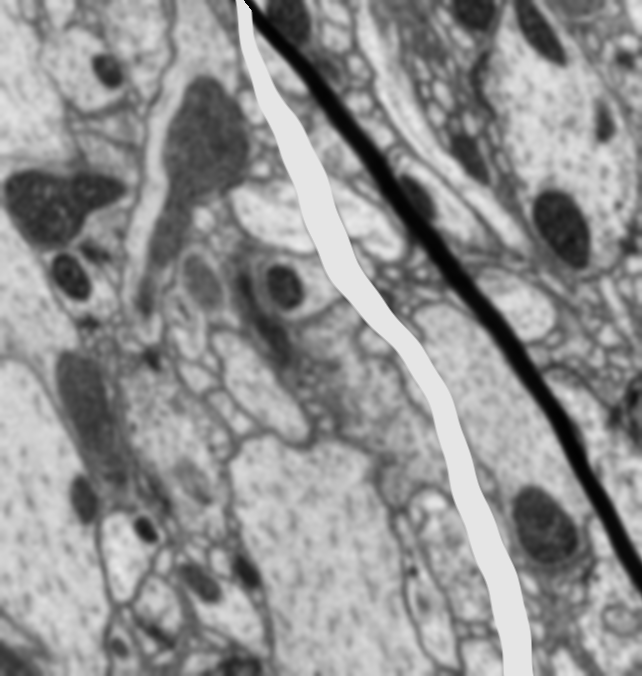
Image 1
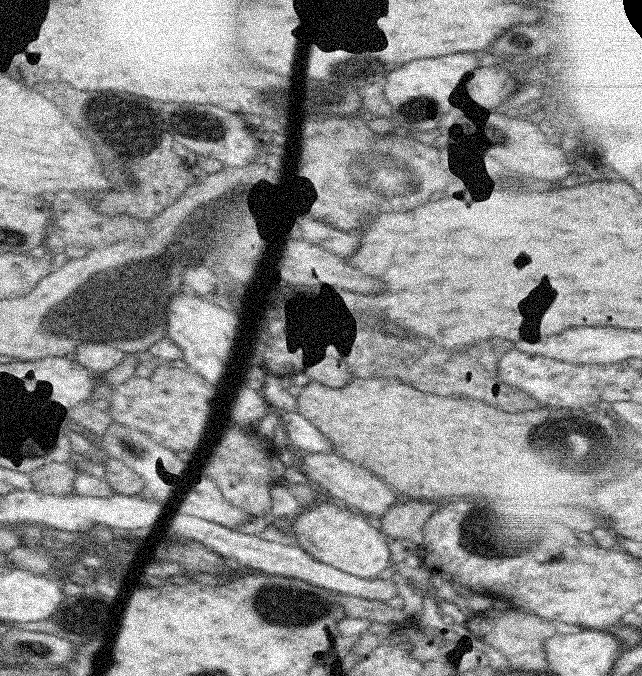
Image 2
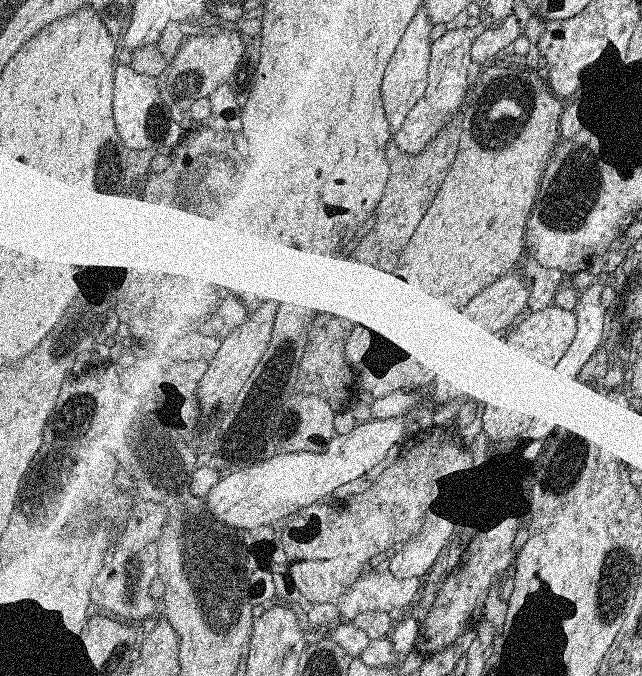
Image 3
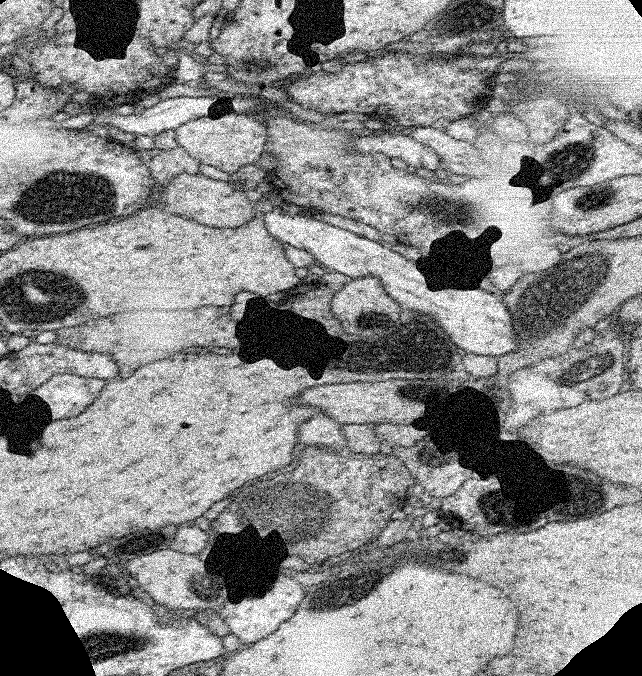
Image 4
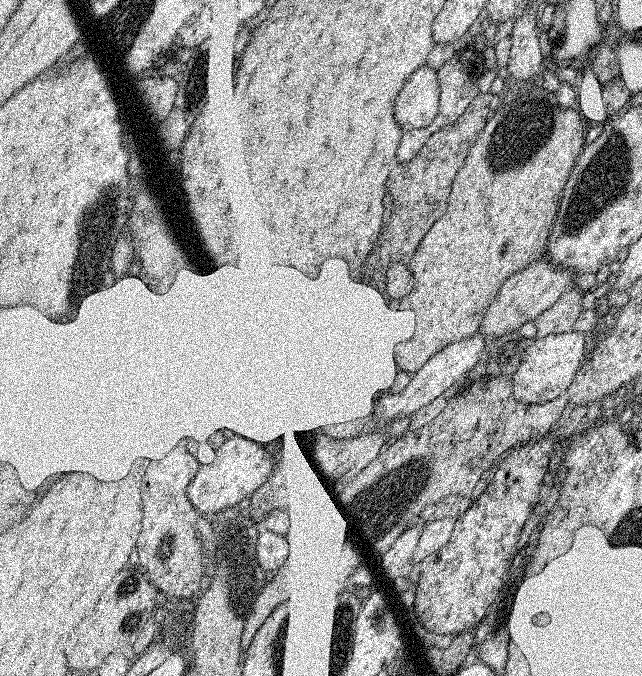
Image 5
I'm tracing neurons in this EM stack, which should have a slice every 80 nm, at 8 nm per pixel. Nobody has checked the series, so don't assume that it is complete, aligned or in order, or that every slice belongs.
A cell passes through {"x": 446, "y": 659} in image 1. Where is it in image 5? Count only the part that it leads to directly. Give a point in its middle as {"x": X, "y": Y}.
{"x": 416, "y": 103}

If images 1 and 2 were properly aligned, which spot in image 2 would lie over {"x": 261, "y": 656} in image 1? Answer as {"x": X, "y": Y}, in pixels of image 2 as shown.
{"x": 587, "y": 166}

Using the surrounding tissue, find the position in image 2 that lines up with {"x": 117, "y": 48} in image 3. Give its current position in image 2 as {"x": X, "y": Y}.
{"x": 482, "y": 52}

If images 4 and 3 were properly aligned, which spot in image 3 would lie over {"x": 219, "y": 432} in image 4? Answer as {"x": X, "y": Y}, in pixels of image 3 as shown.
{"x": 294, "y": 195}

